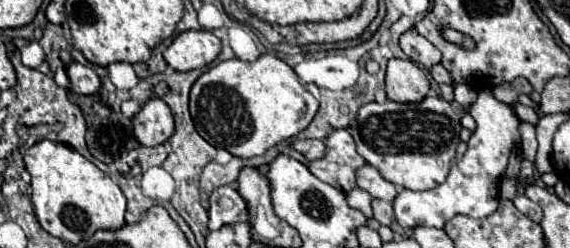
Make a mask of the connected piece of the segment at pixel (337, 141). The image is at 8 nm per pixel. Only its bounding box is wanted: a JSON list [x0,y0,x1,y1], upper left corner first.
[309,129,365,193]

